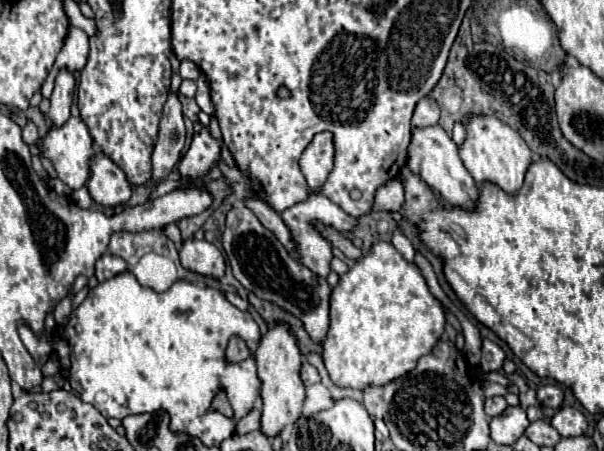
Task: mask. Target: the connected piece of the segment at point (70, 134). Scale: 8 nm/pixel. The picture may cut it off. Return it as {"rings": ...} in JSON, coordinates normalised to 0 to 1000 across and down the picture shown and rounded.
{"rings":[[[114,262],[101,284],[84,284],[84,293],[78,293],[71,306],[71,328],[94,377],[94,395],[114,417],[131,421],[147,404],[147,355],[161,346],[164,328],[154,319],[154,302],[147,302],[147,284],[134,262]]]}

